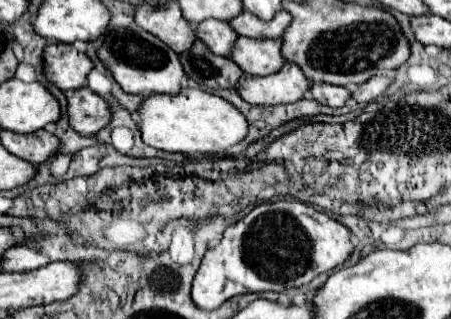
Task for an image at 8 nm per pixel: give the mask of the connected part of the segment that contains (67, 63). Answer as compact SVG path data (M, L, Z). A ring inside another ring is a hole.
M63 42L47 44L43 60L45 78L63 92L81 88L87 74L93 70L93 62L83 52L77 52L71 44Z

